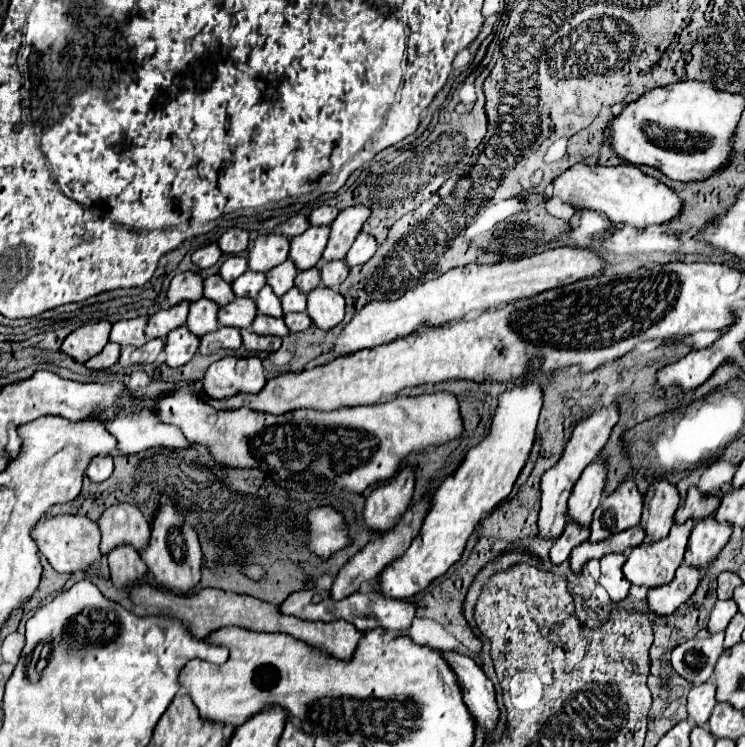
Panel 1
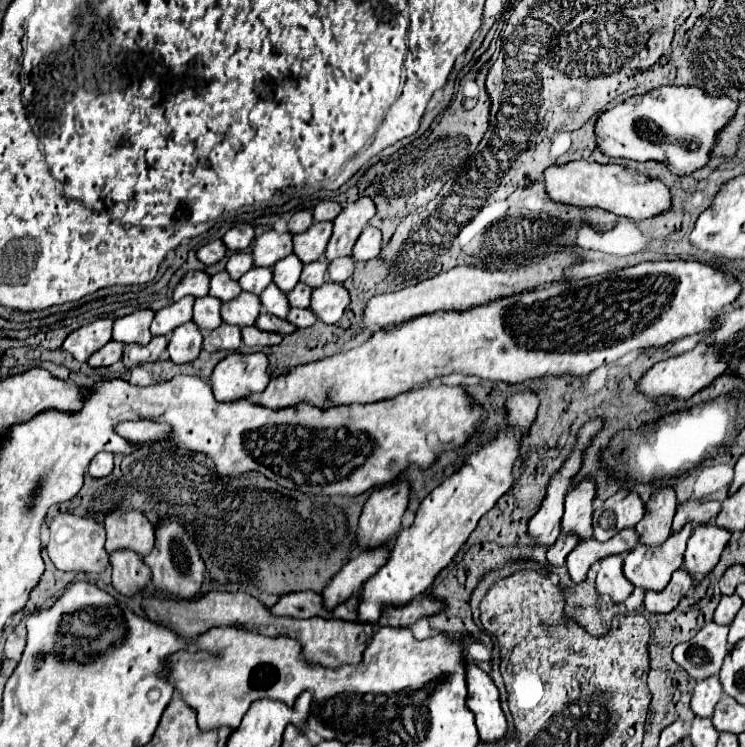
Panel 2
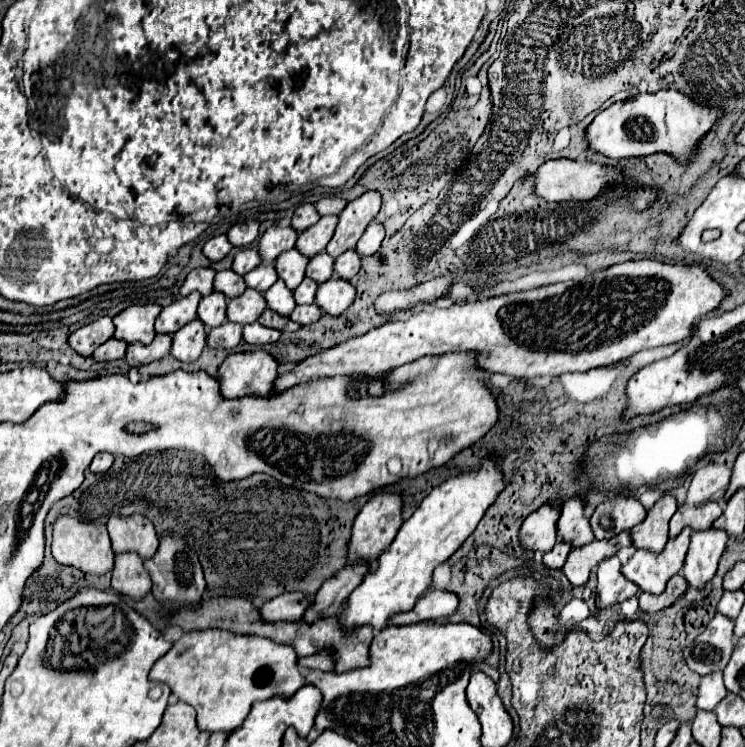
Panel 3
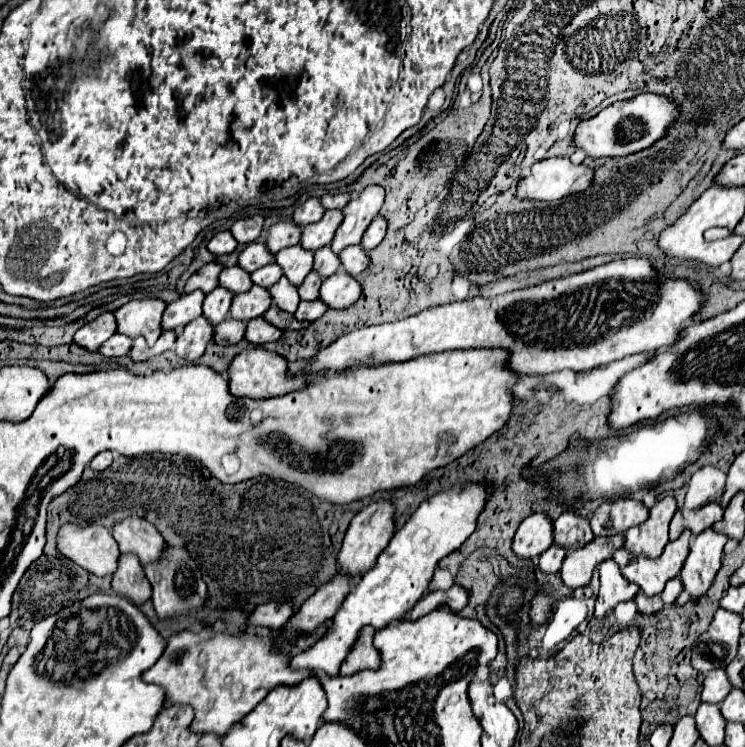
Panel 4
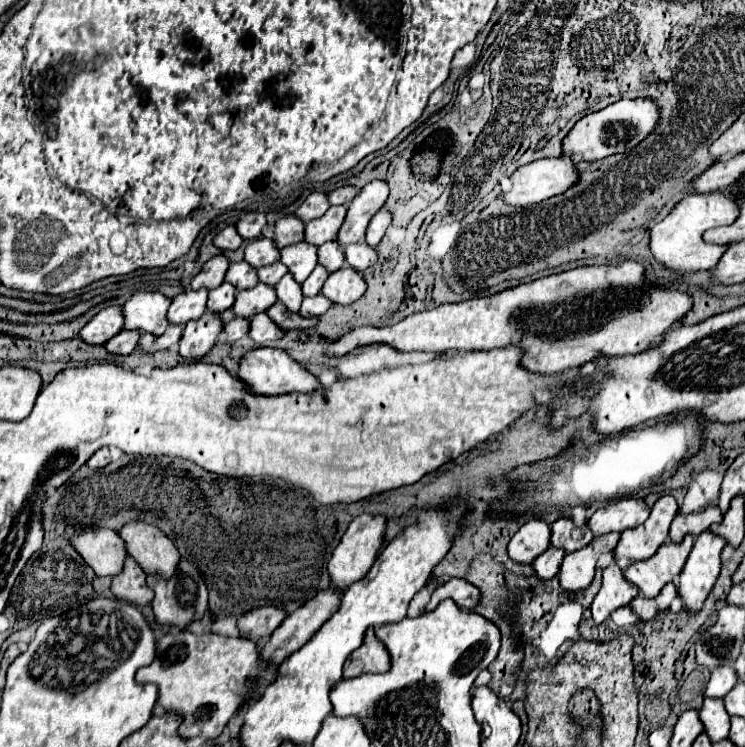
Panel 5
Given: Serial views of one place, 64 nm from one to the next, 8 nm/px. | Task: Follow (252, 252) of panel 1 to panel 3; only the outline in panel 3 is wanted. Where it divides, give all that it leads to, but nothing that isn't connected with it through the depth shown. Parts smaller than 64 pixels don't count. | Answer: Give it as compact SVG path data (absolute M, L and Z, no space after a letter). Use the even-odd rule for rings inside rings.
M270 226L270 228L262 234L260 244L258 244L258 250L260 250L260 256L262 256L264 264L274 262L278 254L282 254L284 250L294 248L294 246L296 246L296 238L298 238L298 232L292 230L290 226L288 226L288 228Z

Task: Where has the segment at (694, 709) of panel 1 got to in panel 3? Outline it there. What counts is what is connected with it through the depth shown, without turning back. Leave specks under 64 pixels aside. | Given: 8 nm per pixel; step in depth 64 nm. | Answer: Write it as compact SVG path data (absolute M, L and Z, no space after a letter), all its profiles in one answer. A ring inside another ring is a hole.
M712 672L706 674L700 680L700 688L698 688L698 700L696 706L702 710L714 710L716 704L728 694L724 680L722 680L722 672Z

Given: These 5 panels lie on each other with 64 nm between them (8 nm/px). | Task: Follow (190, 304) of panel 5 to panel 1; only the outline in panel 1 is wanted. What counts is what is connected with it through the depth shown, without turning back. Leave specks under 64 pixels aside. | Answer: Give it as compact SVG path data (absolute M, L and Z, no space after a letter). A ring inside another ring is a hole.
M182 302L182 304L168 306L168 308L162 308L156 314L152 314L148 320L148 326L146 326L146 336L148 338L166 338L172 328L186 324L188 306L190 306L190 302Z

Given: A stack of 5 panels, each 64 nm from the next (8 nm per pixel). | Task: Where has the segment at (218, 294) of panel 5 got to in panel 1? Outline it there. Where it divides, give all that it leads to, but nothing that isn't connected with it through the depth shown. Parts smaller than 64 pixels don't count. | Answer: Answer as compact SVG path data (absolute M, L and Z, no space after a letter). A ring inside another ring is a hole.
M200 298L190 304L190 314L186 326L196 332L196 336L204 336L218 328L218 306L208 298Z

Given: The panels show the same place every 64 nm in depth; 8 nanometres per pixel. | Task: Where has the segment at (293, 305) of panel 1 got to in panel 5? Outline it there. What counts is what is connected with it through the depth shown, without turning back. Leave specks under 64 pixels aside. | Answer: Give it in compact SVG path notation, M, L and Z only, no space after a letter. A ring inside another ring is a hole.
M318 264L318 266L314 268L314 272L312 272L312 274L304 280L304 284L302 284L304 296L316 296L316 294L322 290L322 286L324 286L324 282L326 282L328 276L330 276L328 270Z

